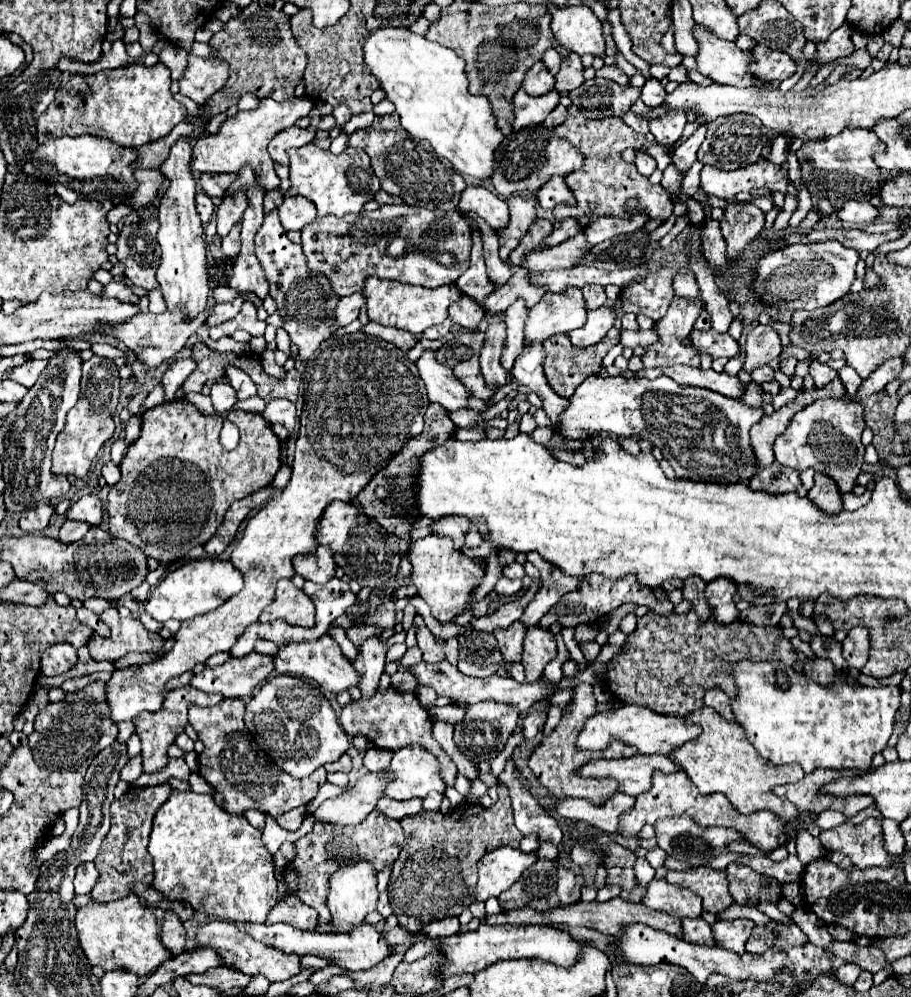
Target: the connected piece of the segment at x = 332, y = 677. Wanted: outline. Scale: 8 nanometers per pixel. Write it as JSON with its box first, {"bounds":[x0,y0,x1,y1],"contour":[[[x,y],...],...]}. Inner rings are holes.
{"bounds":[274,633,356,693],"contour":[[[326,633],[320,639],[314,641],[302,641],[302,643],[286,643],[278,649],[278,653],[274,655],[274,667],[278,673],[292,673],[298,675],[302,679],[312,679],[318,685],[322,685],[324,689],[338,693],[338,691],[346,691],[348,687],[356,685],[356,671],[350,665],[350,661],[342,655],[340,645]],[[296,649],[296,653],[294,653]]]}

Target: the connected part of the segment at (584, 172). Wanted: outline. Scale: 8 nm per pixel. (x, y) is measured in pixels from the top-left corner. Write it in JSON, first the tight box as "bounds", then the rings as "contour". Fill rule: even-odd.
{"bounds":[552,105,668,225],"contour":[[[576,105],[568,107],[568,117],[564,123],[552,129],[552,135],[562,137],[570,141],[582,155],[584,165],[578,171],[572,171],[564,177],[568,189],[574,193],[572,203],[556,205],[554,217],[556,221],[574,217],[580,225],[588,225],[604,215],[614,215],[620,219],[632,219],[636,213],[646,213],[648,219],[668,219],[668,191],[662,185],[652,185],[648,177],[642,177],[634,163],[624,163],[620,153],[627,148],[640,150],[639,145],[644,143],[644,135],[630,129],[626,123],[622,123],[618,117],[604,117],[604,119],[586,119],[582,111]],[[586,149],[586,153],[582,151]],[[638,199],[638,209],[624,211],[624,201]]]}

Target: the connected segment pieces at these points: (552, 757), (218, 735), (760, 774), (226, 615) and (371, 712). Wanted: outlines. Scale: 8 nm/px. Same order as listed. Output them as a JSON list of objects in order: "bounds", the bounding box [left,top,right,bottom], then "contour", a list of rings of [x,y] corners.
[{"bounds":[528,683,636,801],"contour":[[[582,683],[582,685],[574,687],[572,701],[566,705],[566,711],[562,713],[560,723],[554,727],[554,731],[550,735],[546,735],[542,739],[540,747],[534,747],[534,751],[532,751],[528,767],[542,781],[542,785],[550,793],[554,793],[554,797],[562,797],[562,793],[570,793],[572,797],[594,797],[598,801],[602,801],[602,797],[610,797],[610,793],[616,793],[616,789],[614,789],[614,785],[610,785],[610,781],[586,781],[586,779],[574,777],[574,773],[570,773],[570,769],[578,769],[578,765],[584,765],[586,761],[594,761],[594,757],[636,755],[634,749],[630,749],[628,745],[622,745],[620,741],[614,741],[614,745],[610,745],[610,749],[606,749],[606,753],[582,753],[580,749],[574,749],[574,741],[578,737],[578,729],[582,729],[582,721],[586,721],[586,717],[592,717],[594,713],[596,713],[596,699],[592,693],[592,685]]]},{"bounds":[188,699,326,817],"contour":[[[224,699],[212,707],[188,707],[188,721],[204,741],[204,751],[198,755],[198,773],[208,781],[214,793],[222,795],[222,809],[234,815],[244,815],[248,809],[254,809],[278,817],[284,811],[308,805],[326,783],[324,767],[318,767],[304,779],[296,779],[282,771],[246,729],[244,711],[242,699]]]},{"bounds":[668,707,804,821],"contour":[[[702,707],[686,715],[686,723],[702,727],[702,733],[696,739],[688,741],[686,745],[680,745],[678,749],[674,749],[668,757],[674,761],[674,765],[678,765],[682,771],[688,773],[690,781],[704,795],[716,793],[716,791],[724,793],[728,801],[744,815],[754,813],[758,809],[770,809],[784,821],[792,821],[800,817],[796,807],[790,801],[780,799],[772,793],[772,787],[776,785],[786,785],[788,781],[790,783],[800,781],[804,777],[804,771],[800,765],[774,765],[766,761],[764,757],[756,753],[756,749],[746,741],[746,737],[742,737],[742,731],[738,729],[736,721],[722,719],[710,707]]]},{"bounds":[106,333,428,721],"contour":[[[358,333],[344,335],[340,339],[326,339],[312,353],[304,369],[304,411],[300,415],[302,427],[296,439],[296,451],[292,461],[292,479],[284,491],[278,491],[270,503],[260,509],[246,525],[242,539],[234,545],[230,561],[242,573],[244,587],[240,593],[230,597],[222,609],[214,609],[214,613],[206,613],[206,617],[194,617],[190,621],[182,621],[180,631],[176,633],[176,645],[172,651],[154,659],[152,663],[130,665],[128,669],[114,671],[110,681],[106,681],[106,703],[110,707],[110,719],[130,721],[142,711],[158,711],[164,703],[166,683],[186,671],[192,671],[196,663],[206,663],[218,651],[230,651],[238,637],[250,623],[258,621],[258,615],[266,605],[270,605],[274,597],[274,589],[278,579],[292,577],[292,557],[300,553],[312,553],[318,547],[314,541],[316,521],[320,519],[326,505],[332,501],[354,501],[362,487],[384,467],[388,461],[400,453],[400,449],[414,437],[418,437],[424,429],[422,415],[428,407],[426,387],[414,369],[414,363],[400,351],[398,347],[382,341],[378,337],[362,337]]]},{"bounds":[340,689,458,787],"contour":[[[388,689],[386,693],[376,693],[368,701],[359,699],[342,708],[340,723],[348,735],[362,733],[380,749],[394,751],[394,749],[406,747],[406,745],[420,745],[420,747],[424,747],[426,751],[430,751],[438,759],[438,763],[440,763],[440,777],[444,779],[444,783],[448,787],[454,787],[454,781],[456,781],[456,775],[458,775],[456,765],[444,753],[444,749],[436,743],[436,739],[432,737],[432,719],[428,715],[428,711],[418,703],[414,693],[402,695],[402,693],[394,691],[394,689]]]}]

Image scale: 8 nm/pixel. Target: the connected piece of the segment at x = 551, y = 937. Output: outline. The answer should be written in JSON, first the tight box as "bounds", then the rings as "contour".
{"bounds":[442,923,588,977],"contour":[[[480,923],[476,931],[444,937],[442,943],[444,943],[444,955],[448,959],[448,963],[442,967],[444,977],[450,977],[454,973],[476,973],[496,961],[522,959],[522,957],[530,959],[534,957],[550,961],[558,967],[570,967],[576,965],[576,961],[580,961],[582,949],[588,947],[586,943],[574,939],[570,933],[552,925],[512,925],[508,929],[508,925],[484,925],[484,923]]]}

